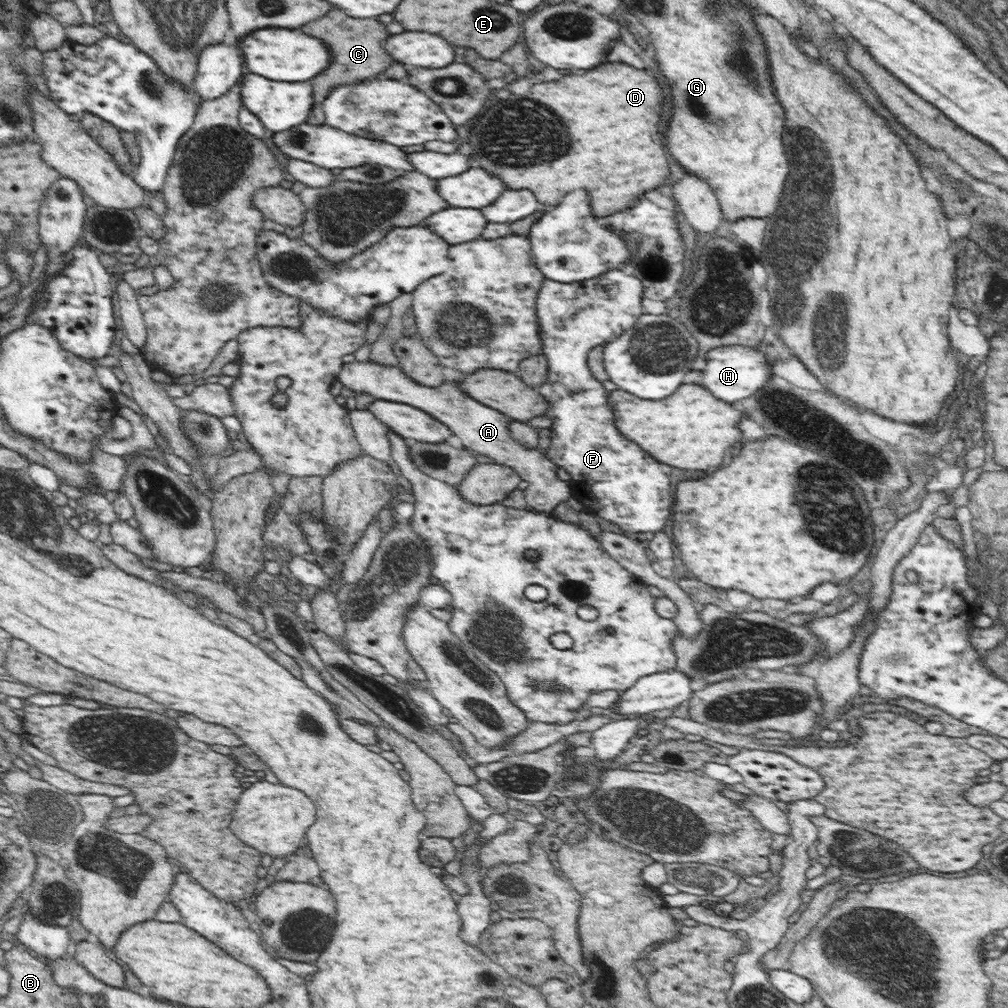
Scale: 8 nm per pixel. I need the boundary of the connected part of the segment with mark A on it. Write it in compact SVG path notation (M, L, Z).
M372 361L343 363L342 370L336 380L348 390L364 393L379 400L398 402L414 406L442 422L454 435L462 441L465 449L484 454L492 462L512 468L524 481L530 483L526 502L533 510L552 514L561 501L566 501L571 494L569 482L558 478L559 467L549 460L546 453L538 449L525 448L510 435L510 418L502 412L493 410L474 398L467 396L458 381L444 381L440 386L424 386L410 379L398 366L386 366Z

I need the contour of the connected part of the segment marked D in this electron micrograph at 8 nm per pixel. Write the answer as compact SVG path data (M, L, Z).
M612 62L580 76L570 74L558 82L536 84L526 94L530 100L518 102L523 99L522 96L511 94L510 97L509 100L502 100L502 120L498 120L498 102L487 102L484 110L478 114L480 118L476 124L468 130L468 138L476 164L480 164L484 170L490 170L490 174L498 174L498 178L502 178L502 182L512 190L528 188L536 194L538 202L556 206L568 192L586 188L594 214L602 218L622 212L632 202L636 202L644 190L662 186L670 176L662 140L664 136L660 130L664 96L660 84L650 74L646 74L646 70L638 70L622 62Z

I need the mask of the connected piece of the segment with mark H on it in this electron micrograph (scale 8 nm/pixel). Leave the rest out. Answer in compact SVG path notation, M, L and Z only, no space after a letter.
M742 345L720 346L716 350L712 349L704 357L704 369L701 369L700 384L706 386L716 398L726 400L726 402L736 402L744 400L752 394L756 394L760 388L764 388L770 378L775 376L772 365L768 359L758 353L754 347Z

